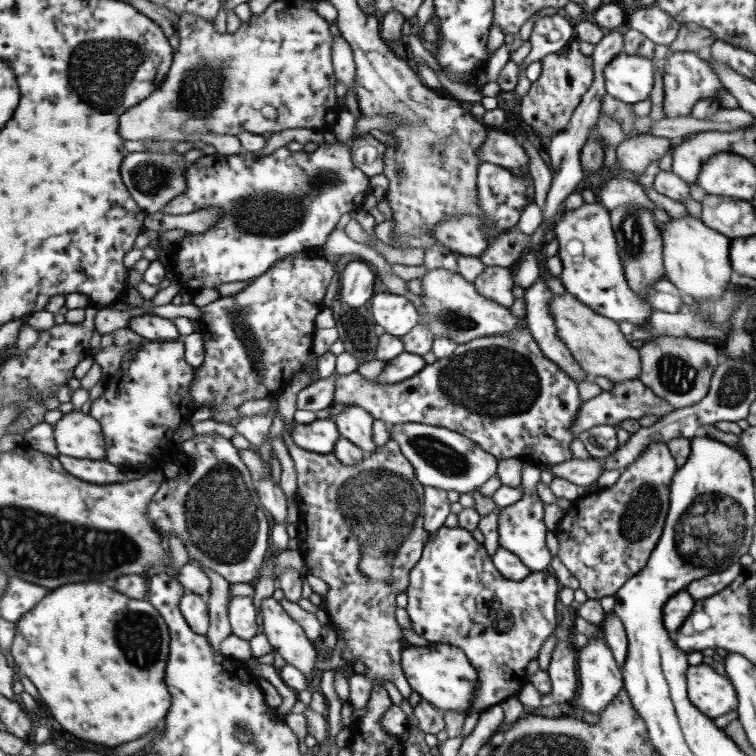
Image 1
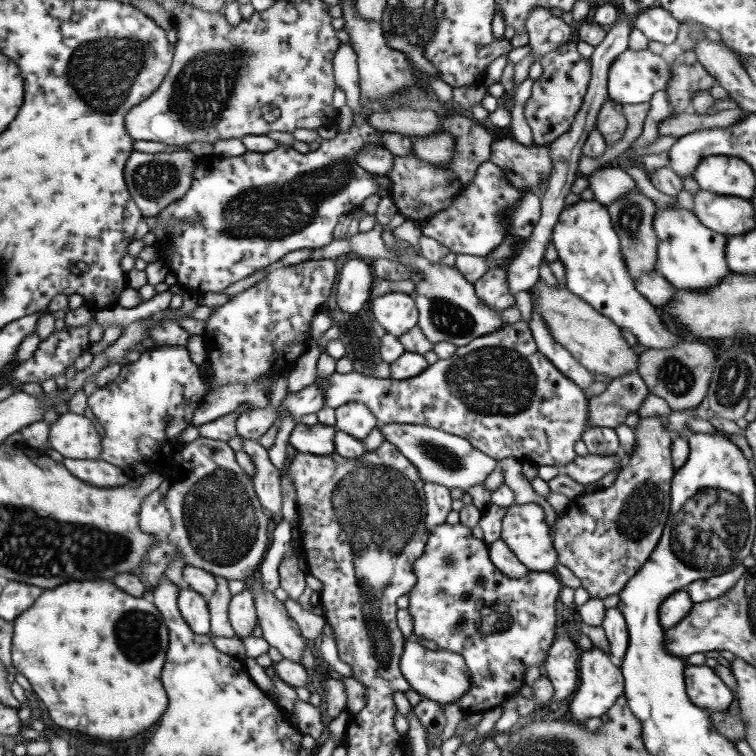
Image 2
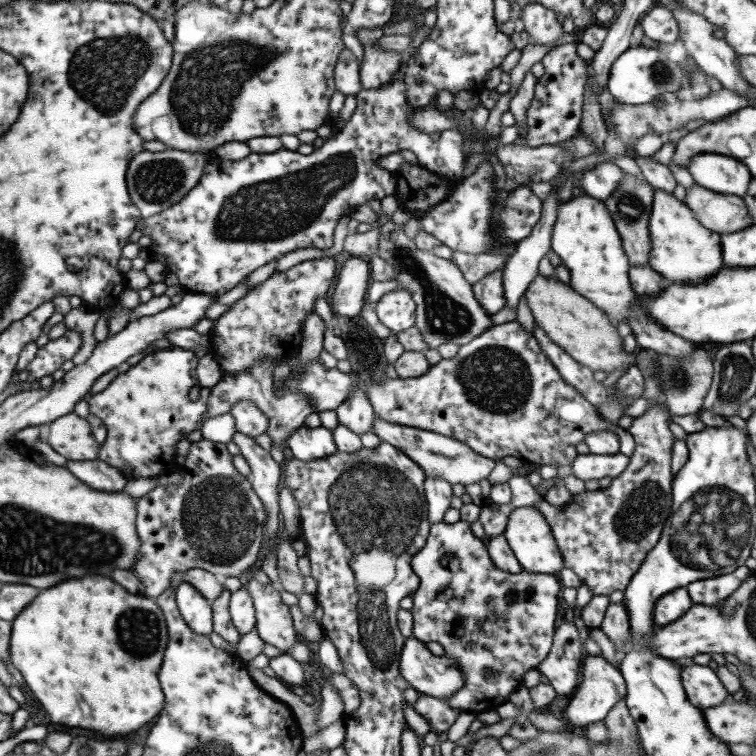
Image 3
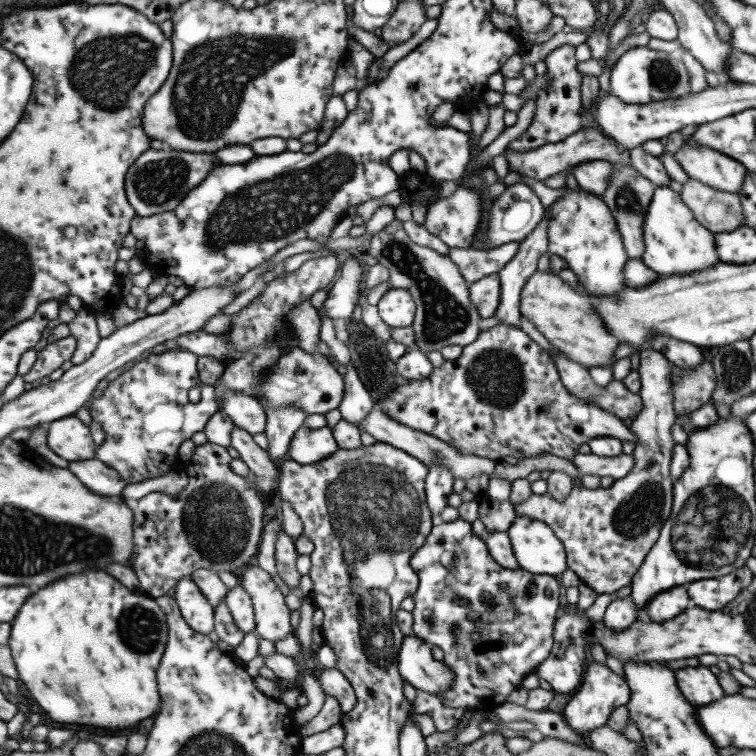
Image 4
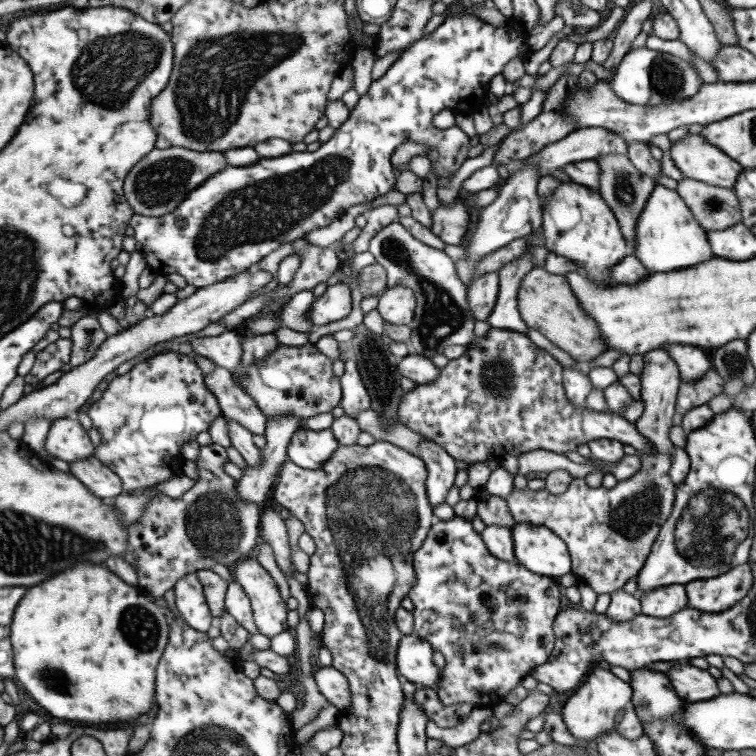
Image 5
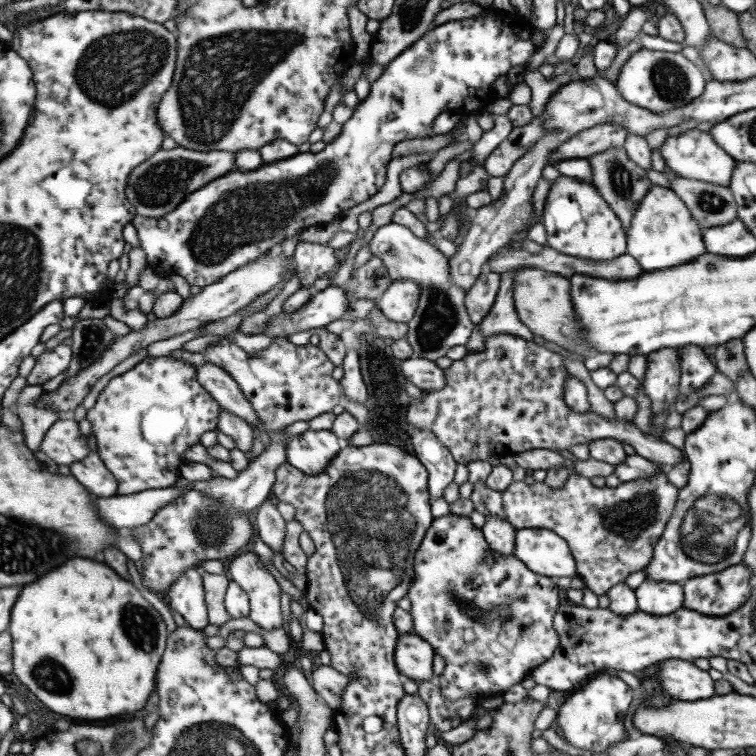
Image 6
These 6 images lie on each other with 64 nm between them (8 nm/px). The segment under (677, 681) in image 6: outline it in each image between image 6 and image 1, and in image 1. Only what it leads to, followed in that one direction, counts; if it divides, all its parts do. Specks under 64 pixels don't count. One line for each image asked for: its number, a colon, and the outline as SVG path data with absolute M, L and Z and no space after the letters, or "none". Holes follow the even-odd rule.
1: M697 664L697 666L689 666L687 668L687 696L691 700L691 704L695 704L695 708L709 716L711 720L715 720L721 714L727 714L731 710L737 710L737 692L731 684L731 680L727 676L721 676L715 668L705 666L705 664Z
2: M685 666L685 690L691 704L705 712L727 710L735 692L713 672L713 668L703 666Z
3: M687 666L681 668L681 680L683 680L683 690L687 694L687 700L705 710L705 708L715 708L723 704L731 694L723 688L717 672L709 670L707 666Z
4: M687 666L681 670L675 670L675 678L681 694L693 706L713 704L725 696L717 676L711 674L707 666L695 666L695 668Z
5: M673 662L673 668L665 672L671 680L673 690L685 704L705 702L721 696L717 688L717 680L707 674L707 670L693 668L689 662Z

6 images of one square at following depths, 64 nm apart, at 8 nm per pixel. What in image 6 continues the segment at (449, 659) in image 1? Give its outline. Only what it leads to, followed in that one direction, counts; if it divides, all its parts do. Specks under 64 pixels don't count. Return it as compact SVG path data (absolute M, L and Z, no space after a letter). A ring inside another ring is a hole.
M407 632L399 634L395 642L395 666L401 672L403 678L411 680L435 680L431 672L431 660L433 660L431 646L421 640L417 634Z

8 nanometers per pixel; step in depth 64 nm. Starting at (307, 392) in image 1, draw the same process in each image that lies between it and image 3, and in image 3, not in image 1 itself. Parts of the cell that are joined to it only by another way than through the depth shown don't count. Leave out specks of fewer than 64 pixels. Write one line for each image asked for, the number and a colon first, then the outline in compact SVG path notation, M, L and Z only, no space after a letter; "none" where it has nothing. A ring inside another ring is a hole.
2: M313 384L313 386L307 386L305 390L301 390L297 394L287 396L281 402L279 416L287 410L295 418L295 422L301 424L301 416L319 412L325 408L325 404L327 404L327 390L321 384Z
3: M267 358L263 362L257 364L257 368L253 372L247 372L247 374L225 374L225 378L221 378L221 382L217 386L213 386L213 392L211 392L211 400L209 400L209 414L205 414L205 418L217 418L217 416L223 416L227 412L231 412L235 408L235 404L239 404L241 400L253 400L263 412L267 412L271 416L271 428L269 428L269 434L273 436L275 440L275 446L281 446L283 452L289 456L289 438L293 436L293 432L297 432L299 428L303 428L305 424L305 418L313 412L317 412L317 406L313 402L313 398L309 398L307 394L299 394L299 392L289 392L281 398L275 396L273 392L273 386L269 384L269 376L273 372L273 368L279 366L275 360Z

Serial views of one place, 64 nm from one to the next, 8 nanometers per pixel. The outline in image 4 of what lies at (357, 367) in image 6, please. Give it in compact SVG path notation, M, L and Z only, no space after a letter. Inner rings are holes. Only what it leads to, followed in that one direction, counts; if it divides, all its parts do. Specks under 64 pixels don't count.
M351 362L345 368L347 368L347 372L343 374L345 396L343 396L343 404L341 404L339 412L341 412L343 420L347 420L359 428L375 406L373 406L371 392L367 392L367 388L363 386L363 382L359 380L359 374L351 366Z

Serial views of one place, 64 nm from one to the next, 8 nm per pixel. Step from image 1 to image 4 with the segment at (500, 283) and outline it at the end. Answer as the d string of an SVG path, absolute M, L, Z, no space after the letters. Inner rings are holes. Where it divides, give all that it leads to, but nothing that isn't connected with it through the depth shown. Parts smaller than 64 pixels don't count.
M491 274L469 284L469 300L481 318L495 316L499 306L499 296L501 296L499 274Z

